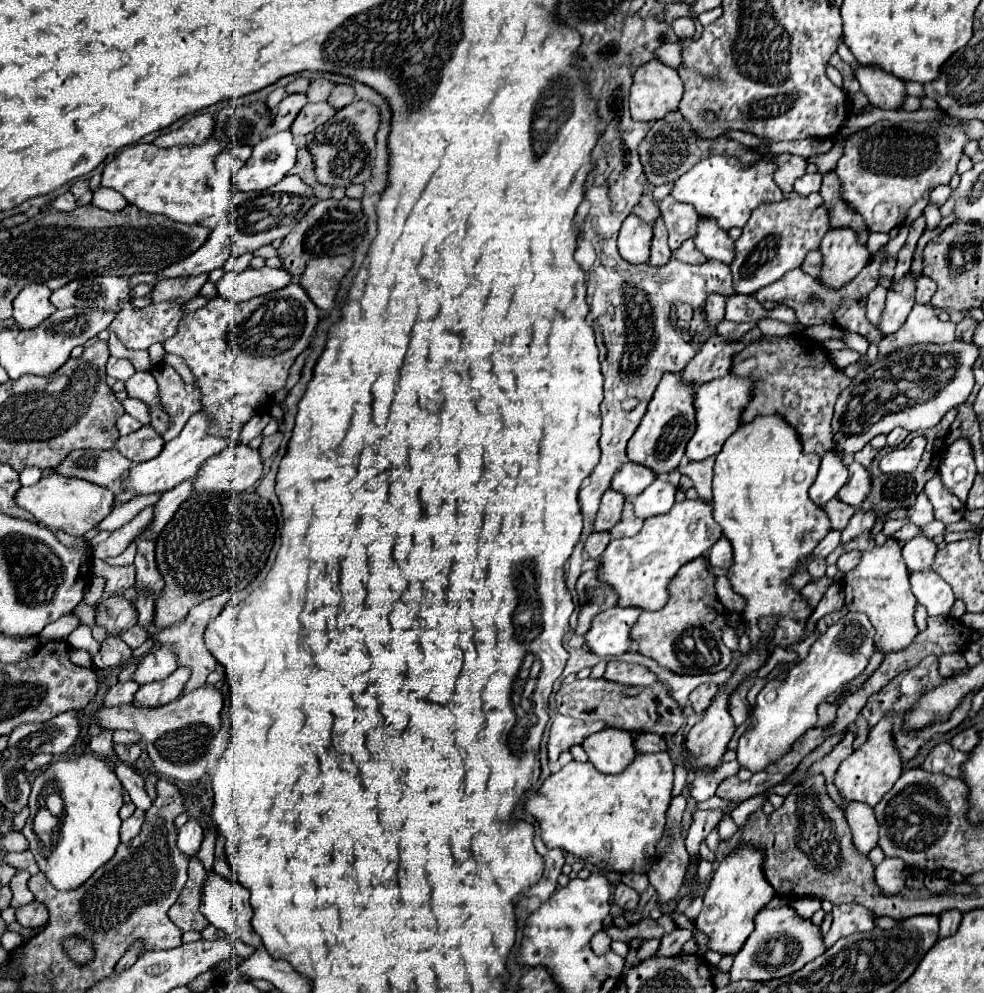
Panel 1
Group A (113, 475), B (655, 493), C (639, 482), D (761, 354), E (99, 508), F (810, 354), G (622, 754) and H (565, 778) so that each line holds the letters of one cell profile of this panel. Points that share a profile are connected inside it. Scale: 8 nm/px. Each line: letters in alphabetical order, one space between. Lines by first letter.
A
B
C
D F
E
G
H

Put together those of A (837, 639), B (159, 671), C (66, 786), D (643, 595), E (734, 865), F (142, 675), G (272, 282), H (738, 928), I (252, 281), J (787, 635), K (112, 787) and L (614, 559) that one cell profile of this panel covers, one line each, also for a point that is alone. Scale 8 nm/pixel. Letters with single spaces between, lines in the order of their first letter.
A
B F
C K
D L
E H
G I
J

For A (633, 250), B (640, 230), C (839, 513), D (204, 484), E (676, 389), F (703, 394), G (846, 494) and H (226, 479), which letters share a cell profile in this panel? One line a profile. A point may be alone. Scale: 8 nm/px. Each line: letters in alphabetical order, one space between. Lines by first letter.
A B
C
D H
E
F
G

